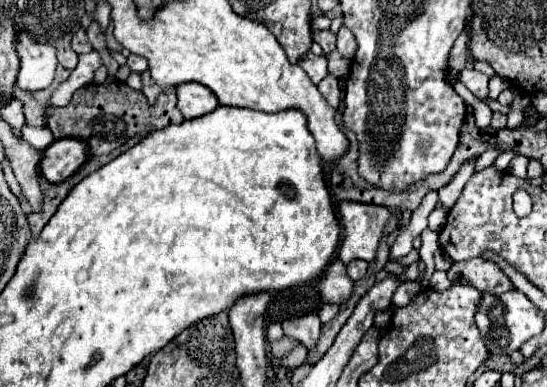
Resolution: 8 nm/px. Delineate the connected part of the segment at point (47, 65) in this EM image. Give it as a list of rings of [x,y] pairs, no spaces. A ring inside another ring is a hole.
[[[17,34],[17,52],[21,70],[17,84],[21,90],[43,90],[53,82],[57,68],[57,52],[49,44],[39,44],[27,34]]]

